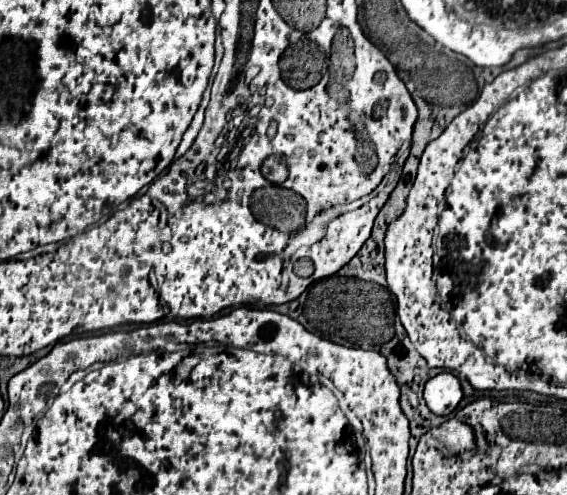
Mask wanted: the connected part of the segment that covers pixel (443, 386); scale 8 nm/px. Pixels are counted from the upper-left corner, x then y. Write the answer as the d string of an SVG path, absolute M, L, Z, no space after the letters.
M438 373L426 383L424 389L426 405L436 415L450 415L458 407L462 397L464 397L462 385L458 377L452 373Z

